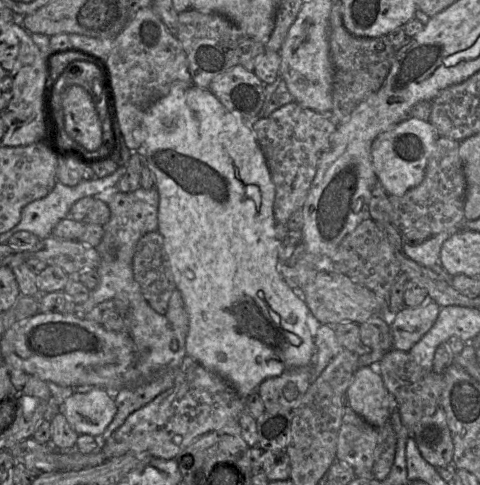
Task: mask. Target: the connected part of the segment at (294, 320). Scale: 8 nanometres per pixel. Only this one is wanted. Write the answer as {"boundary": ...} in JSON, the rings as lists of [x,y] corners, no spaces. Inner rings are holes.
{"boundary":[[[174,86],[171,91],[154,103],[144,114],[144,117],[134,131],[135,139],[141,147],[137,150],[145,158],[155,177],[155,187],[159,193],[158,231],[164,238],[164,246],[172,271],[176,289],[181,293],[189,319],[186,336],[186,354],[203,367],[215,371],[226,379],[244,399],[257,391],[258,386],[268,378],[274,378],[282,373],[312,364],[316,346],[314,335],[319,327],[303,300],[287,284],[279,272],[279,245],[276,238],[274,217],[275,185],[273,183],[266,158],[258,144],[256,134],[250,123],[230,112],[208,88],[191,86]]]}

